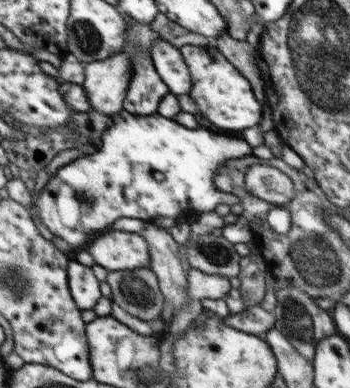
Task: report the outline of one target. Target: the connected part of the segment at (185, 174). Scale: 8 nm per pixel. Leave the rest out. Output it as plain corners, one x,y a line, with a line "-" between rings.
121,109
111,116
114,123
103,133
102,143
97,152
85,155
59,167
55,176
50,177
35,201
37,215
54,236
63,238
71,247
81,246
92,240
100,232
106,231
119,218
133,218
152,221
156,216
190,218
195,213
202,214
214,210
218,204
240,203
234,194
221,192
214,183
217,170
233,158
243,158
253,154
253,147
245,140
227,138
213,134
205,128
189,130
185,125
163,116
134,115

